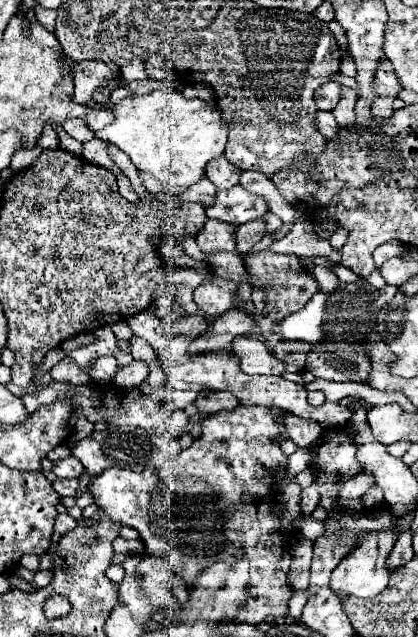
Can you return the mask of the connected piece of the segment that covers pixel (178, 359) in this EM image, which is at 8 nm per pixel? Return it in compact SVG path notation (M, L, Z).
M141 312L137 316L131 316L129 326L133 330L135 336L145 338L155 350L161 350L163 356L163 372L167 378L173 380L183 380L189 384L203 384L209 390L223 390L223 392L231 392L243 406L265 406L265 408L279 408L285 412L291 412L299 418L311 418L315 422L325 422L327 426L343 426L345 422L351 420L353 412L349 406L345 404L331 404L325 402L321 408L311 408L305 400L305 388L301 384L293 384L281 376L249 376L243 374L239 364L237 364L237 356L229 354L229 352L213 352L209 356L189 356L187 348L193 342L195 336L199 336L205 328L207 328L207 320L203 316L189 316L189 318L181 318L175 324L171 324L169 328L159 320L149 316L149 312Z

